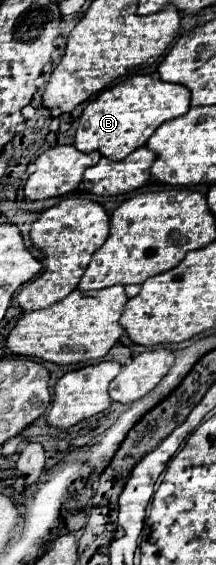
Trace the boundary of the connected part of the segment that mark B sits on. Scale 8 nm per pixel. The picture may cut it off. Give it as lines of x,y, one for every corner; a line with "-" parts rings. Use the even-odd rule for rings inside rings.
133,75
125,81
107,87
93,101
87,103
79,117
75,135
75,147
79,151
101,151
101,155
121,161
137,147
145,145
153,131
183,113
189,111
191,93
181,83
165,83
151,75

